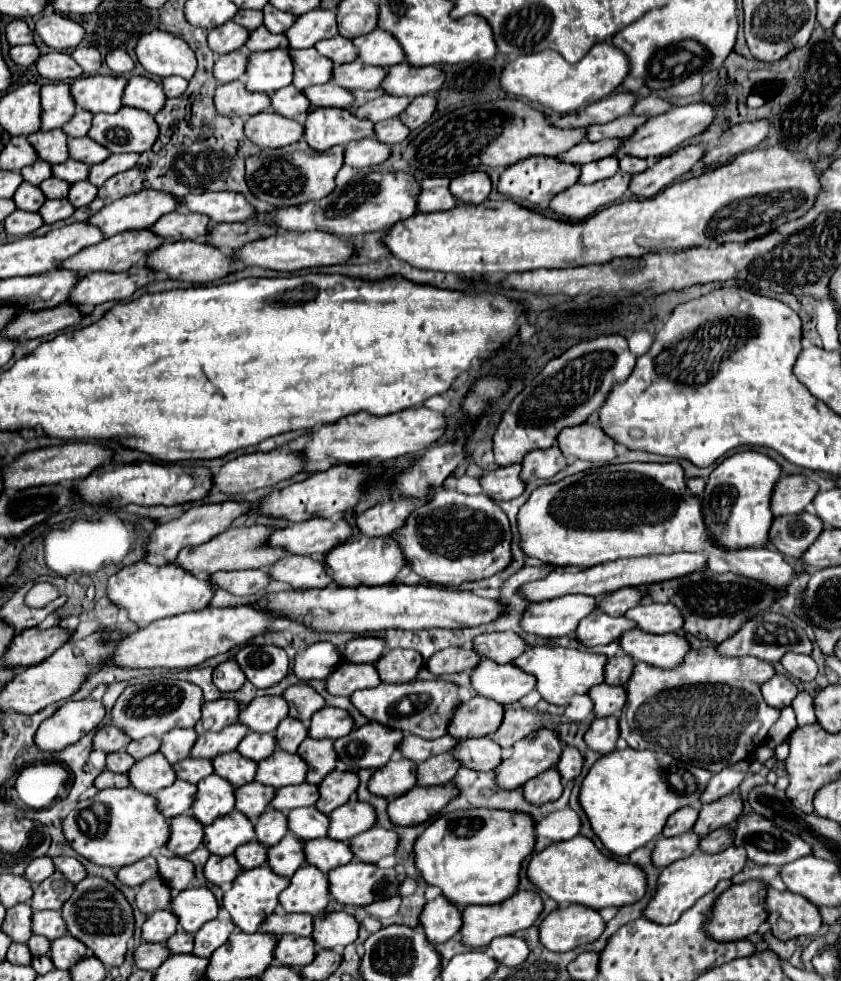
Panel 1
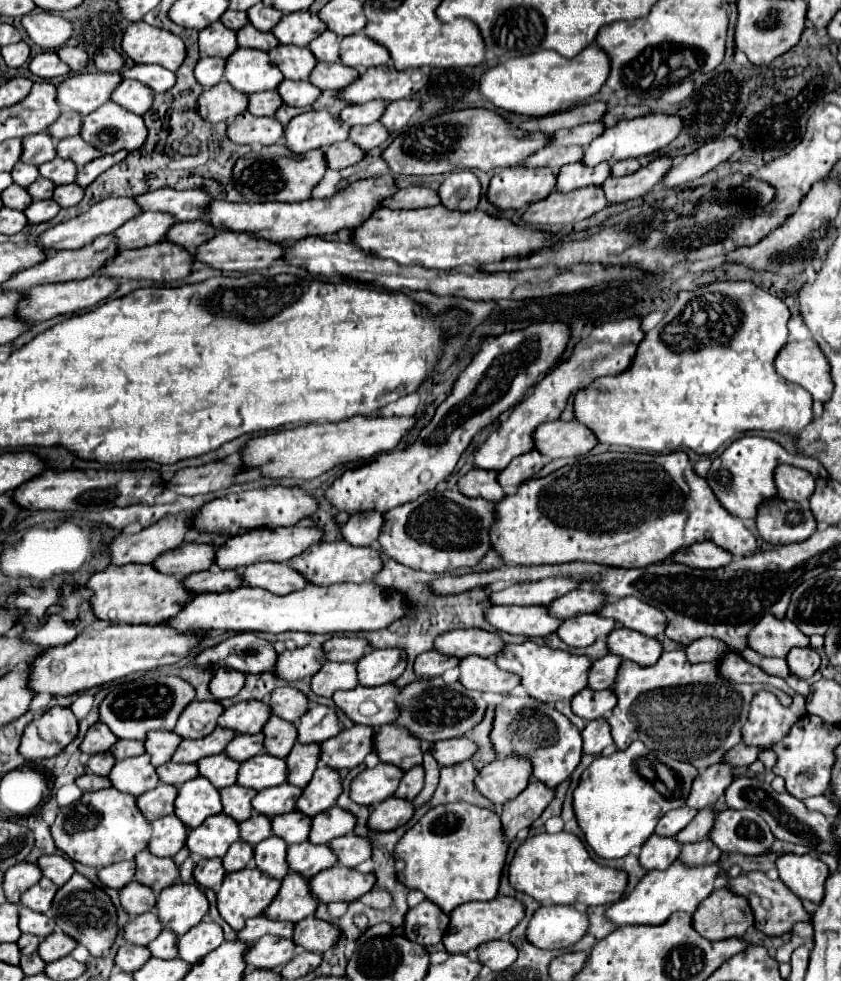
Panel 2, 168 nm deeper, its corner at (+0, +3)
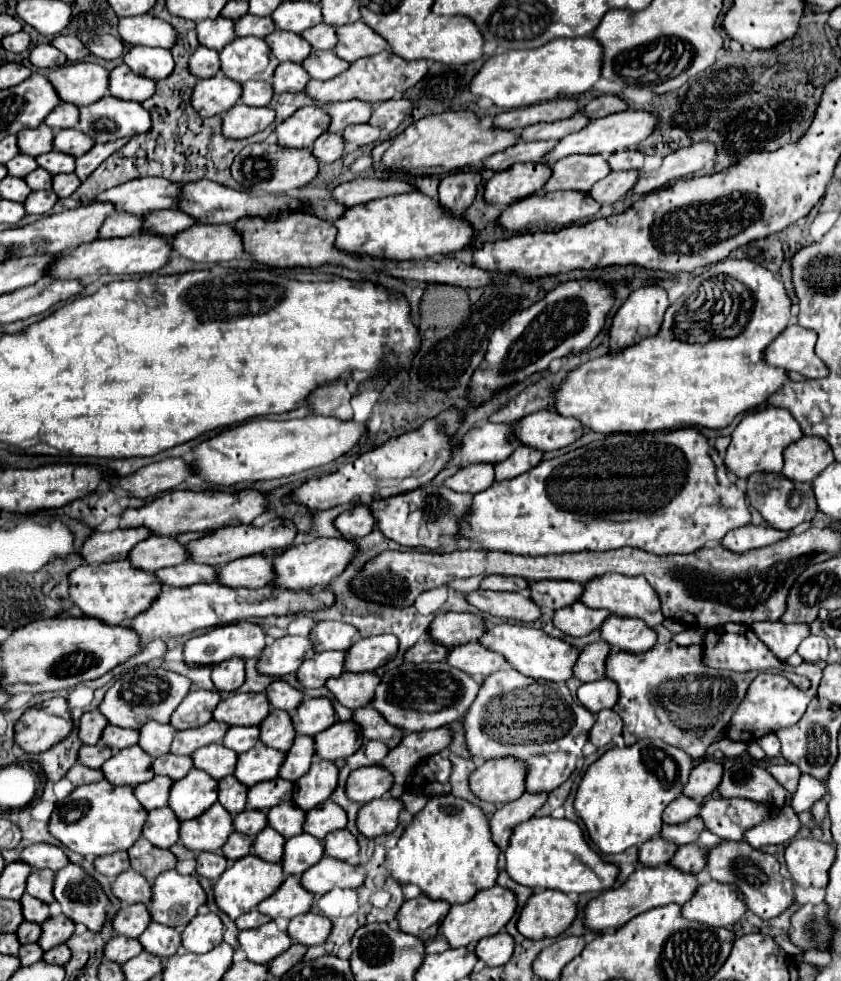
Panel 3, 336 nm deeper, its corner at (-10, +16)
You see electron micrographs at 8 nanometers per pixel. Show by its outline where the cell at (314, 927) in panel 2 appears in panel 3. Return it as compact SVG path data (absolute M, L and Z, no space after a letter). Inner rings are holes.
M314 912L296 916L288 924L288 936L302 946L324 944L330 930L332 930L332 922L326 916Z

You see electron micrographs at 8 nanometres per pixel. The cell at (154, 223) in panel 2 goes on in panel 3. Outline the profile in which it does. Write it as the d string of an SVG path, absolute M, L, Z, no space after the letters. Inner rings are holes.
M112 212L104 224L100 226L100 238L114 238L114 236L130 236L140 232L142 228L142 214L128 214L128 212Z

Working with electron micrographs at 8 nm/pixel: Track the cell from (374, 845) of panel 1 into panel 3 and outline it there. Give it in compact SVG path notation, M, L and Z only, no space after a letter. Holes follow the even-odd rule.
M346 828L330 832L330 836L326 836L324 840L324 854L336 860L354 862L358 856L358 842Z

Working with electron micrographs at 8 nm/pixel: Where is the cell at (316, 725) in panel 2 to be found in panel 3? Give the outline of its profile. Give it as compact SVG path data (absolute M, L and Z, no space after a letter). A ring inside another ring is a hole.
M310 698L304 700L292 712L292 724L298 734L316 736L334 724L334 708L328 698Z

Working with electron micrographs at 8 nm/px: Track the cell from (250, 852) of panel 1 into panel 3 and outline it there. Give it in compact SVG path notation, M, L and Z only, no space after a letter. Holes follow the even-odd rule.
M232 832L230 838L228 838L228 842L222 846L222 854L224 854L228 860L234 862L234 860L246 856L246 854L250 852L250 848L252 848L252 840L250 840L250 836Z

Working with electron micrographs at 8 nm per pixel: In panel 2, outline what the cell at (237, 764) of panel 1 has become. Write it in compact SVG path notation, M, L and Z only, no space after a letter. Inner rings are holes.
M220 753L220 755L200 759L198 769L200 769L200 775L206 777L214 787L224 789L236 783L236 773L240 769L240 763L230 759L226 753Z

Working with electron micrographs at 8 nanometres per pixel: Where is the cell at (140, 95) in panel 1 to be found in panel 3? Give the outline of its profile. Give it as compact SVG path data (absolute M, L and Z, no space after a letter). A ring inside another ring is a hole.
M118 64L108 76L108 92L120 100L144 102L154 94L154 80L134 74L126 64Z

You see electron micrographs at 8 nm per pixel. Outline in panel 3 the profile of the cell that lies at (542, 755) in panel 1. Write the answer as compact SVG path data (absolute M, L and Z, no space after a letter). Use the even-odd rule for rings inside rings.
M498 758L486 760L470 776L470 790L480 800L502 806L514 802L524 794L526 766L518 760Z

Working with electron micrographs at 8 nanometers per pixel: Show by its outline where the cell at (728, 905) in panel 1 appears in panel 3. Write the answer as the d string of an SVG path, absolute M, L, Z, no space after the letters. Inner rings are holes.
M706 882L694 892L694 896L682 906L682 916L686 920L696 920L706 926L734 926L742 914L746 912L746 904L742 902L738 888L734 884L722 882Z

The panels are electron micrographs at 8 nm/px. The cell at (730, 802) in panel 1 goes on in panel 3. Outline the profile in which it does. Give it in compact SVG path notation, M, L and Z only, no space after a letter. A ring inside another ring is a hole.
M694 816L692 820L686 820L682 824L672 824L672 826L664 824L660 836L664 840L676 844L676 846L682 846L682 844L692 844L694 840L698 840L698 836L700 836L700 832L704 828L706 826L702 824L702 818L700 816Z

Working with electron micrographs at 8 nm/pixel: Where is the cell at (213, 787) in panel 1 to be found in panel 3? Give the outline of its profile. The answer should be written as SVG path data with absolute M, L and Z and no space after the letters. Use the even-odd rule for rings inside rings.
M192 768L182 780L170 788L170 810L180 822L204 814L218 798L218 784L206 772Z

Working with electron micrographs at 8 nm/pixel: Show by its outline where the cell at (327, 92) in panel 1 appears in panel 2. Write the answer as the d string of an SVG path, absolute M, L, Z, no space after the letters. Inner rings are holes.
M284 79L278 85L278 93L286 105L306 107L306 105L312 105L320 97L322 91L316 89L316 85L312 85L310 81L288 81L288 79Z

